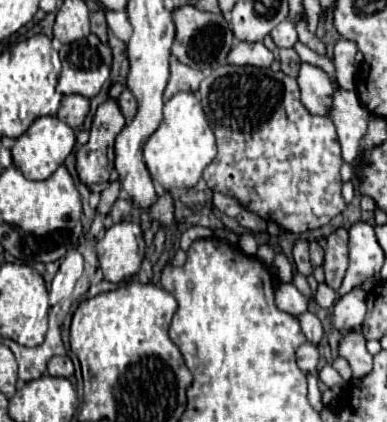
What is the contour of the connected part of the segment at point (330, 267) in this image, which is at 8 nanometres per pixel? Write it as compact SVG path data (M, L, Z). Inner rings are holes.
M335 229L327 237L327 247L325 247L325 283L331 285L335 291L339 289L343 275L347 271L347 255L349 255L349 231L347 229Z

